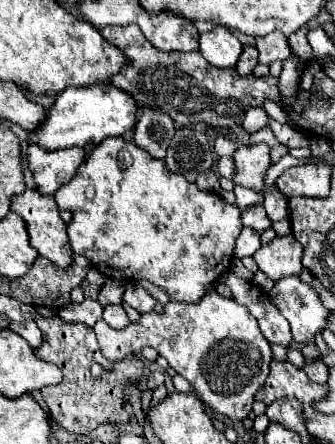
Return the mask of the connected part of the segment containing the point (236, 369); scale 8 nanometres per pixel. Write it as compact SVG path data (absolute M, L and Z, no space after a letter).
M215 288L199 304L169 302L163 314L143 314L139 324L129 324L125 330L113 330L105 320L99 320L93 330L103 356L111 362L139 354L143 346L155 348L177 374L193 384L205 404L231 420L247 418L255 392L265 384L273 360L271 346L263 338L255 318L233 298L219 296Z

